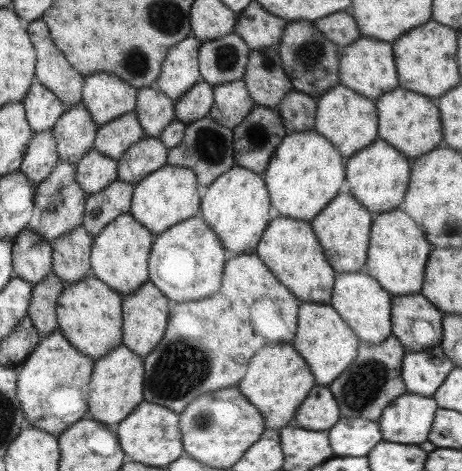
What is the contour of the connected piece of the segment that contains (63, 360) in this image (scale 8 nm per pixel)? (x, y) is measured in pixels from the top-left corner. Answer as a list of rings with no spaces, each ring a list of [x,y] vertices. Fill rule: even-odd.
[[[57,328],[48,337],[41,339],[32,353],[17,368],[16,397],[21,405],[24,424],[43,430],[57,438],[63,430],[73,425],[83,415],[86,415],[86,399],[89,391],[88,384],[92,373],[93,362],[91,358],[74,349]]]

